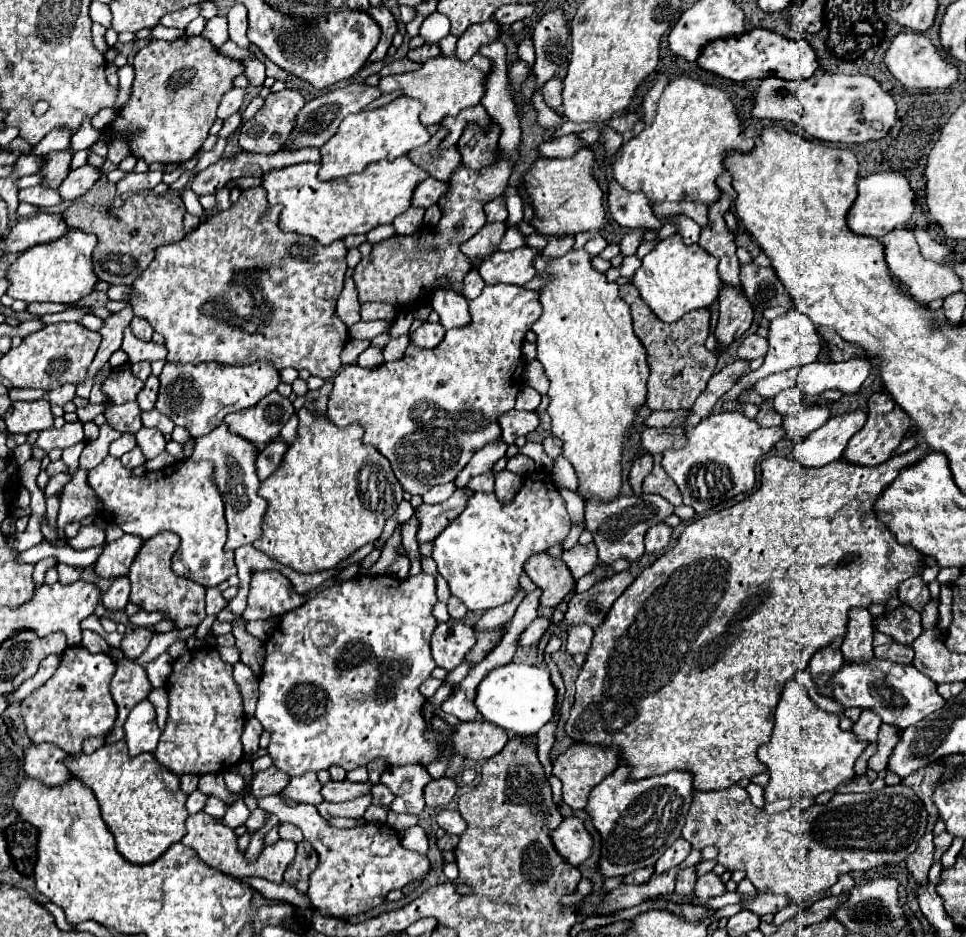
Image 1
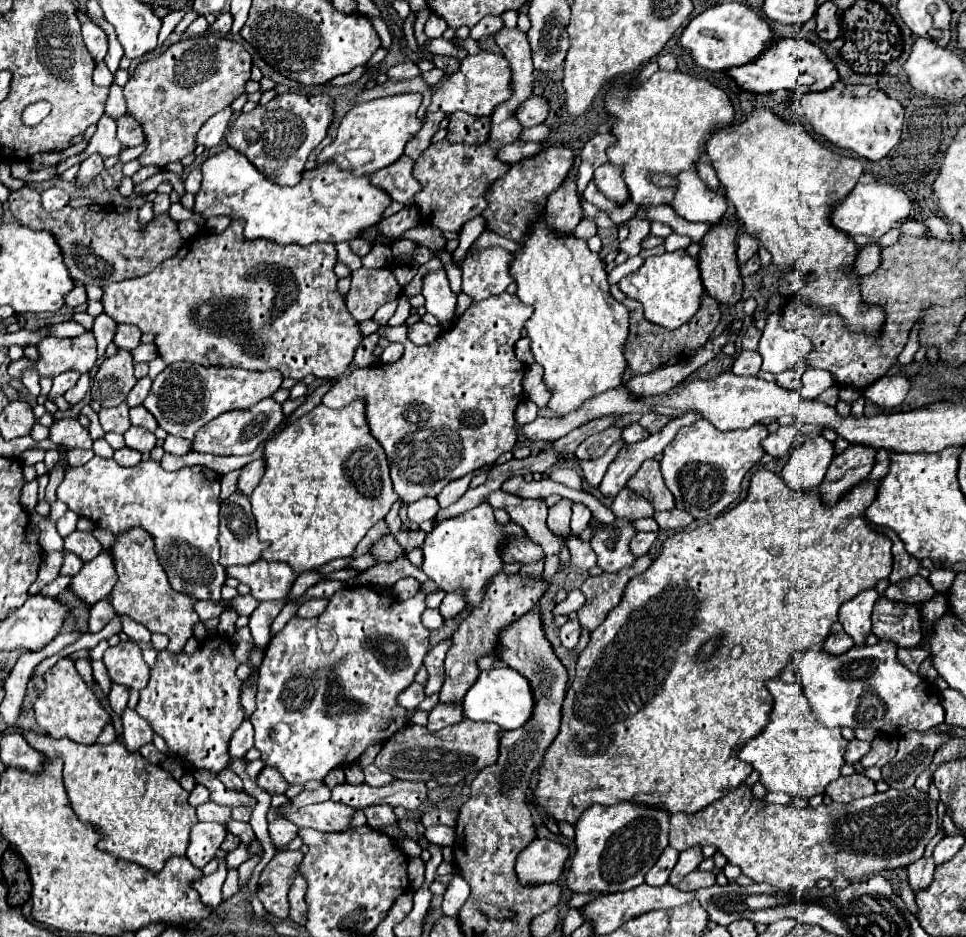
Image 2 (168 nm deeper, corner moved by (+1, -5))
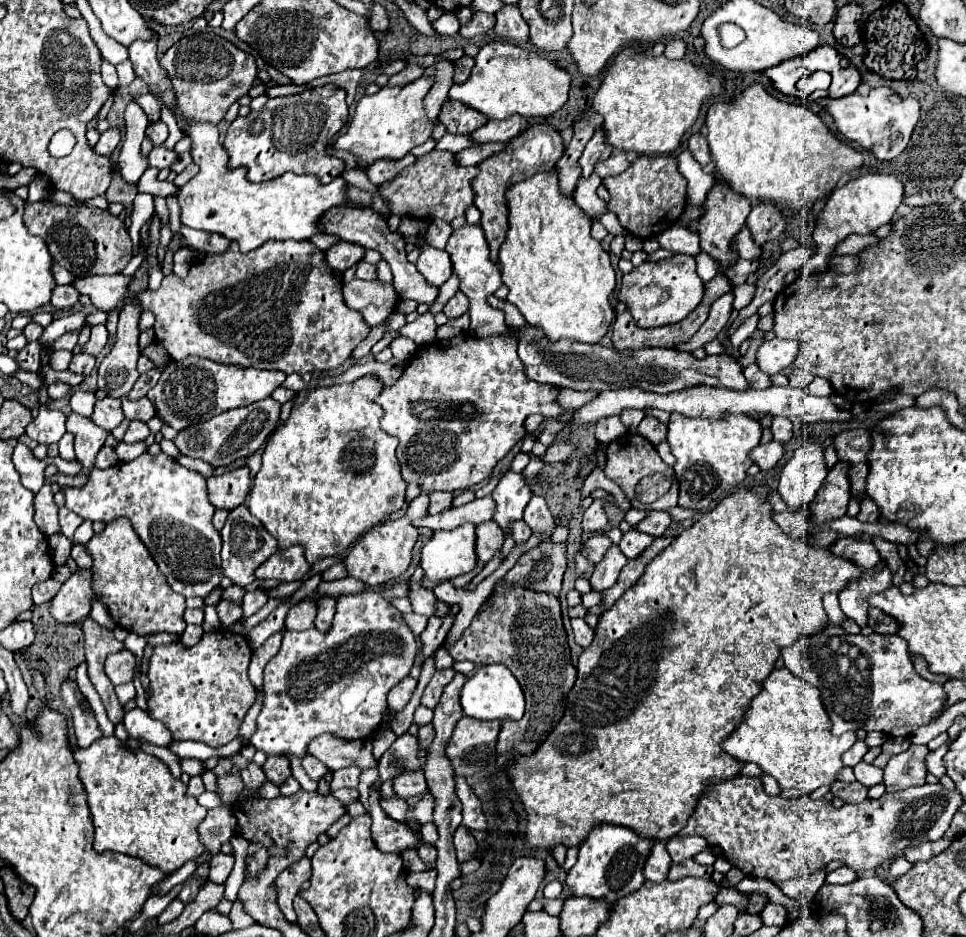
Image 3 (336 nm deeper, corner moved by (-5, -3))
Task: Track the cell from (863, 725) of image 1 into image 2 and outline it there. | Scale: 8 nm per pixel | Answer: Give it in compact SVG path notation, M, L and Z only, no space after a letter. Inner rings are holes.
M854 738L854 740L848 744L848 750L844 752L844 760L846 760L848 764L854 764L854 762L858 762L868 750L870 750L870 742L862 742L862 740Z

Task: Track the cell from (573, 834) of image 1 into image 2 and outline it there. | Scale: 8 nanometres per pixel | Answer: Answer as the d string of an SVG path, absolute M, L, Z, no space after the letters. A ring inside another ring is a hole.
M534 840L516 858L516 876L522 886L556 882L564 870L568 848L556 840Z

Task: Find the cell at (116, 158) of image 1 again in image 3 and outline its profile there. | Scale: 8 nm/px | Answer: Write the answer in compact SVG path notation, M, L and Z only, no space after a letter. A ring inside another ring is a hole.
M158 120L158 122L154 122L154 124L148 126L146 136L150 138L152 146L162 146L166 142L166 138L168 138L168 126L162 120Z

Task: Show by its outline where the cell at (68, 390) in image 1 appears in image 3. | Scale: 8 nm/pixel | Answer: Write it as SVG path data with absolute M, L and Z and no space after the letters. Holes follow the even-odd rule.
M80 354L80 356L74 356L72 362L70 362L70 372L74 374L82 374L82 376L90 376L90 372L94 370L94 358L88 356L88 354Z

